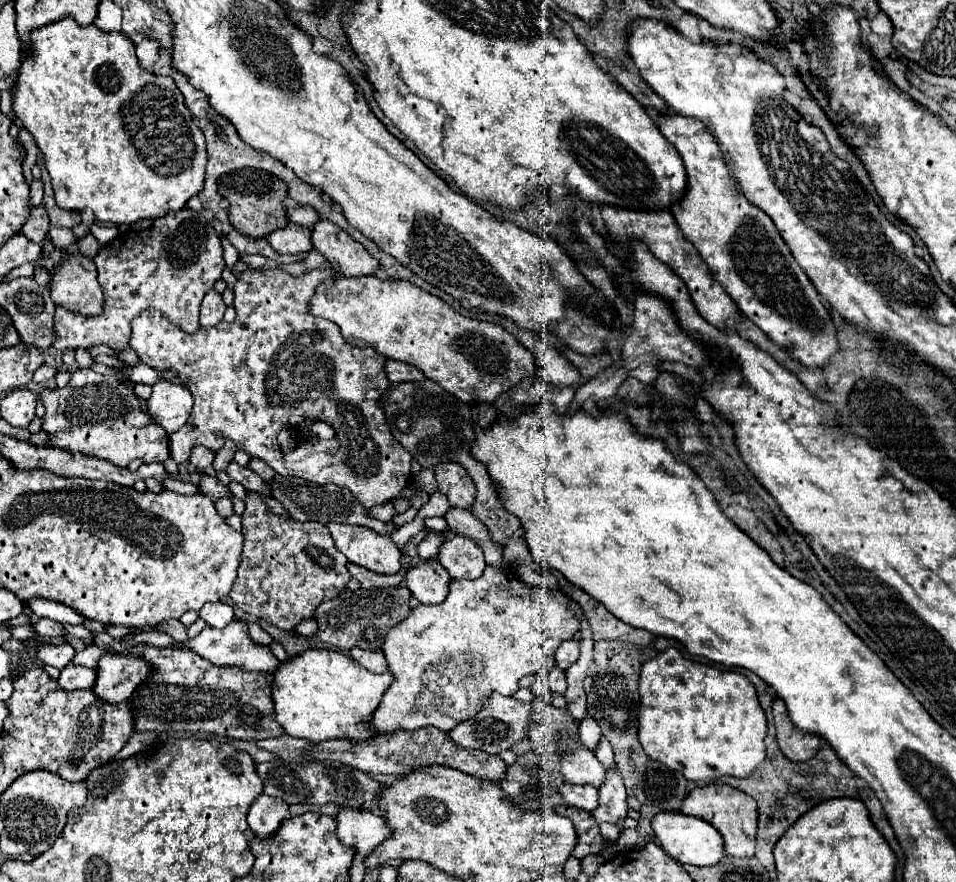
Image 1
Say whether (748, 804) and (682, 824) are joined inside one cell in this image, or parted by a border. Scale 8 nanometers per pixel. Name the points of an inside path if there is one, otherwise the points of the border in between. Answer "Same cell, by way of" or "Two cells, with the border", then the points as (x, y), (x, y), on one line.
Two cells, with the border (680, 812), (684, 815), (699, 817), (705, 822), (710, 823), (724, 838), (724, 849), (728, 858)

